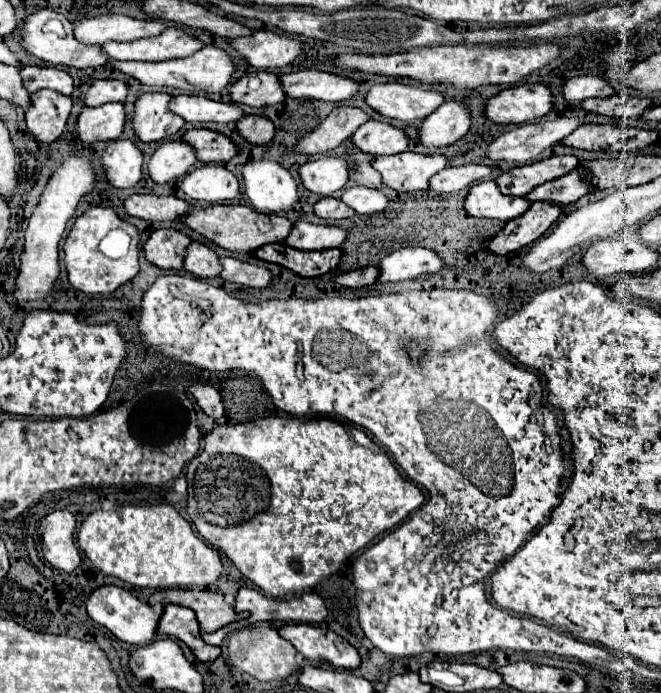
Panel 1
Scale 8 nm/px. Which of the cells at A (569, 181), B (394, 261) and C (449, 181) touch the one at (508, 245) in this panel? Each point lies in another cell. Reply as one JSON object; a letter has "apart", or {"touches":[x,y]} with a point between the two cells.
{"A":{"touches":[549,202]},"B":"apart","C":"apart"}

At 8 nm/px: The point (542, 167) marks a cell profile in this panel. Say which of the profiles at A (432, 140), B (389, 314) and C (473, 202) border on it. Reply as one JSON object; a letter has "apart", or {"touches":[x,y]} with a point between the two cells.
{"A":"apart","B":"apart","C":{"touches":[506,194]}}

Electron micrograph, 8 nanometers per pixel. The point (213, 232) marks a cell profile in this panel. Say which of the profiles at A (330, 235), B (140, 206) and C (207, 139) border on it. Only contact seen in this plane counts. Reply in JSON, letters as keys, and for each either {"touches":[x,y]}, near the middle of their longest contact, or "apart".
{"A":{"touches":[289,232]},"B":{"touches":[185,213]},"C":"apart"}

